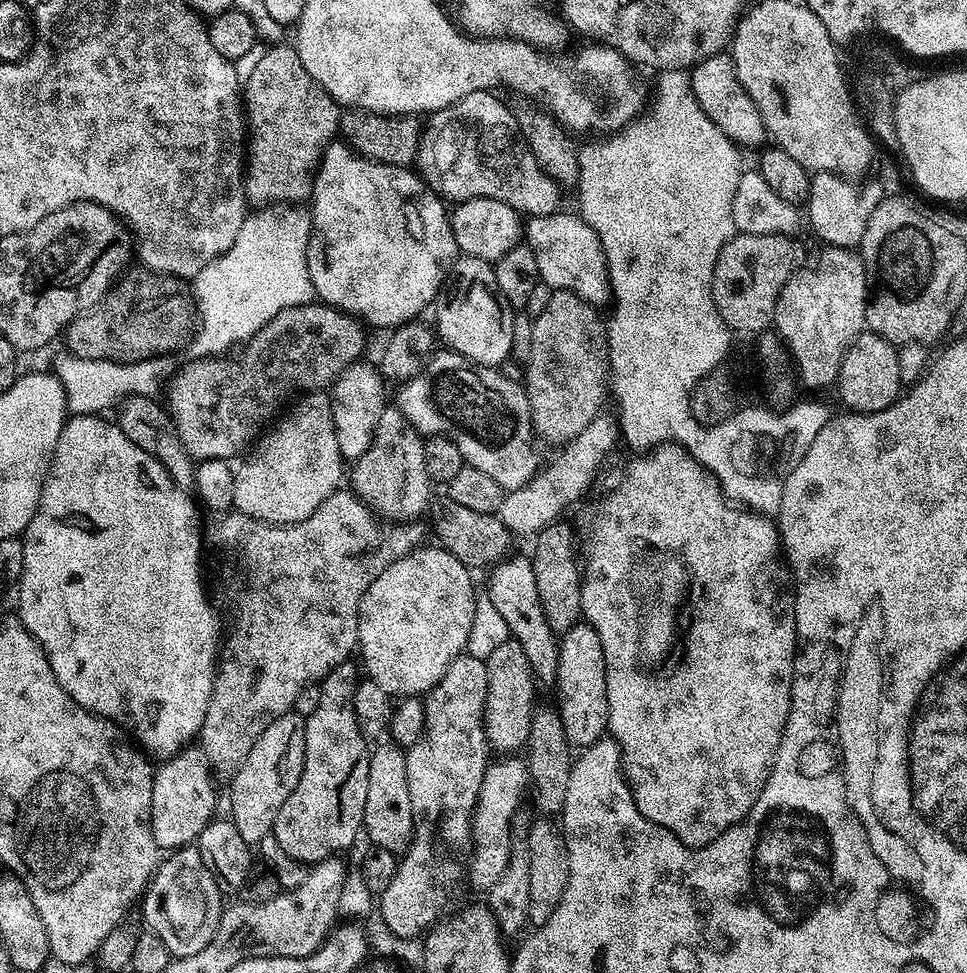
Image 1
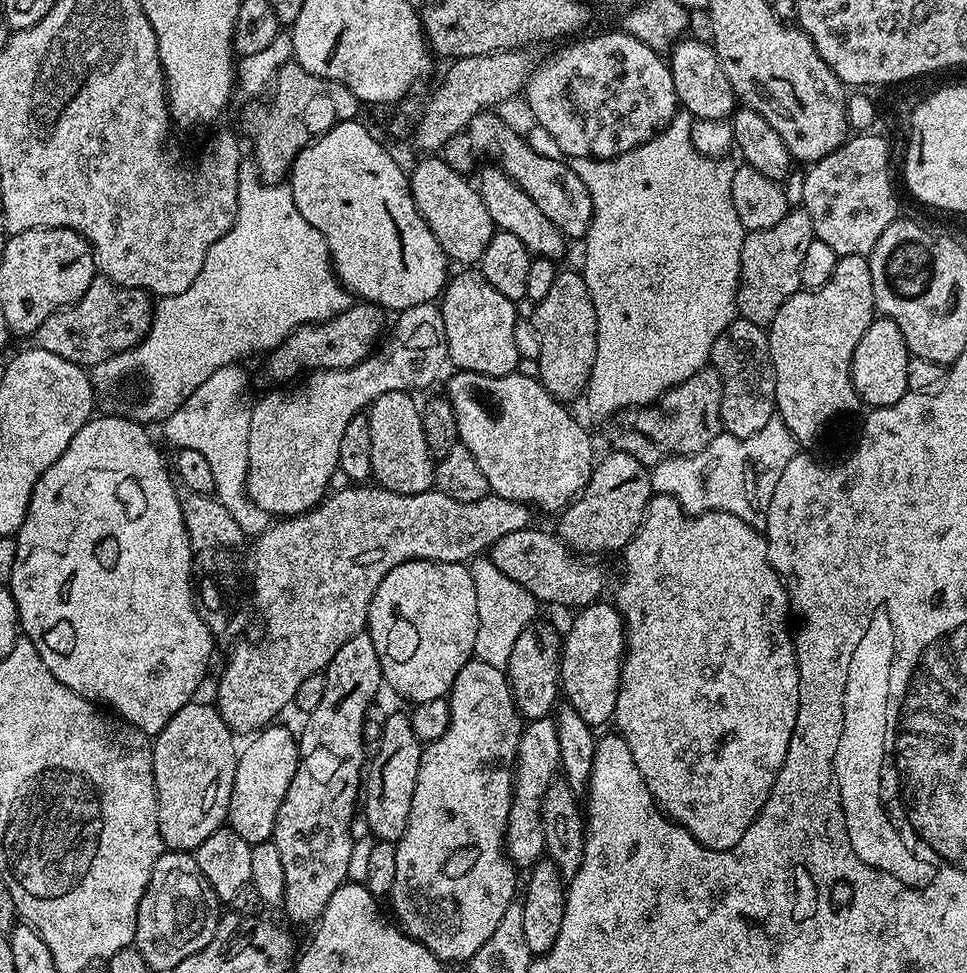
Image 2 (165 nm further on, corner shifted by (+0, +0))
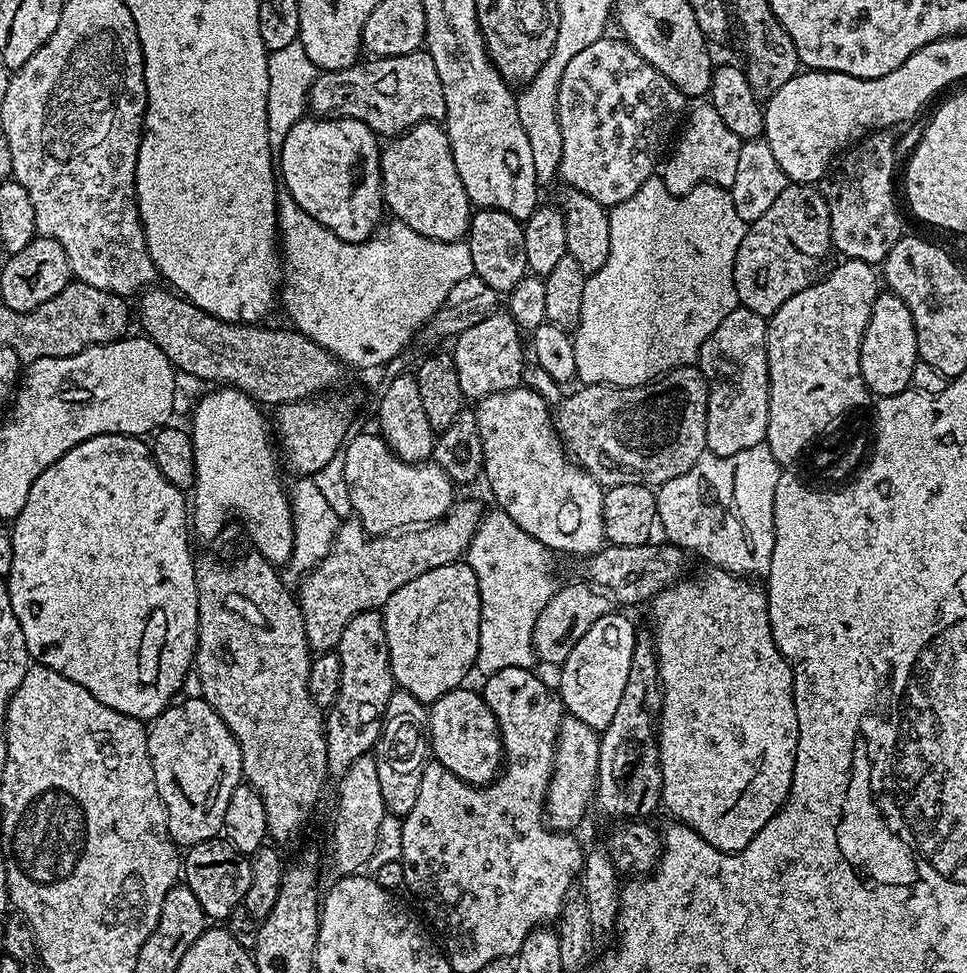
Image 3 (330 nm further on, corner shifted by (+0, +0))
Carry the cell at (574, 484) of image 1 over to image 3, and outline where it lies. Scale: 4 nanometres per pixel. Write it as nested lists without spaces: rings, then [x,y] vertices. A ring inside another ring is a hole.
[[[460,499],[442,519],[399,534],[369,536],[359,520],[345,519],[326,558],[322,558],[320,565],[299,581],[298,599],[309,649],[316,654],[333,651],[339,645],[342,630],[346,630],[350,618],[383,609],[390,594],[406,586],[406,582],[414,582],[418,574],[457,563],[467,553],[481,519],[478,501]]]

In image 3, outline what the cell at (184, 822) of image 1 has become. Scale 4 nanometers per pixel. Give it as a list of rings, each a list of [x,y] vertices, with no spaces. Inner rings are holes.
[[[202,698],[181,699],[151,721],[148,749],[172,841],[177,846],[191,846],[217,839],[224,826],[226,806],[230,806],[230,794],[244,774],[240,747],[226,722]]]

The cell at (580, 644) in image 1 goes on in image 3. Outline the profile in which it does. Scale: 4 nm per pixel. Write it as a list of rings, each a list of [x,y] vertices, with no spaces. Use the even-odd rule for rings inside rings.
[[[613,610],[598,618],[598,622],[578,638],[574,650],[570,650],[566,662],[558,668],[558,695],[567,715],[582,718],[586,726],[597,730],[610,726],[622,690],[626,690],[626,678],[630,678],[630,662],[634,658],[637,635],[638,629],[632,625],[631,618]]]

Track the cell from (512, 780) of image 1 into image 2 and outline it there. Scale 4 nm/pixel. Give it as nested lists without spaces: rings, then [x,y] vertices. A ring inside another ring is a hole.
[[[555,719],[527,721],[516,751],[512,781],[512,809],[508,812],[508,823],[504,826],[502,845],[509,861],[517,869],[531,869],[532,865],[545,855],[542,818],[540,817],[542,798],[546,794],[548,785],[560,771],[560,750]]]

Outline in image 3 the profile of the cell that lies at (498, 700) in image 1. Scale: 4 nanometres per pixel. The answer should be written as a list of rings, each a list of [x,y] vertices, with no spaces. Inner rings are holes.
[[[591,583],[568,584],[557,587],[552,593],[550,602],[542,606],[542,614],[538,614],[538,622],[534,622],[534,634],[532,635],[532,648],[536,651],[536,659],[542,665],[553,664],[559,666],[566,662],[570,650],[602,618],[606,613],[613,611],[614,604],[609,593],[593,586]]]

